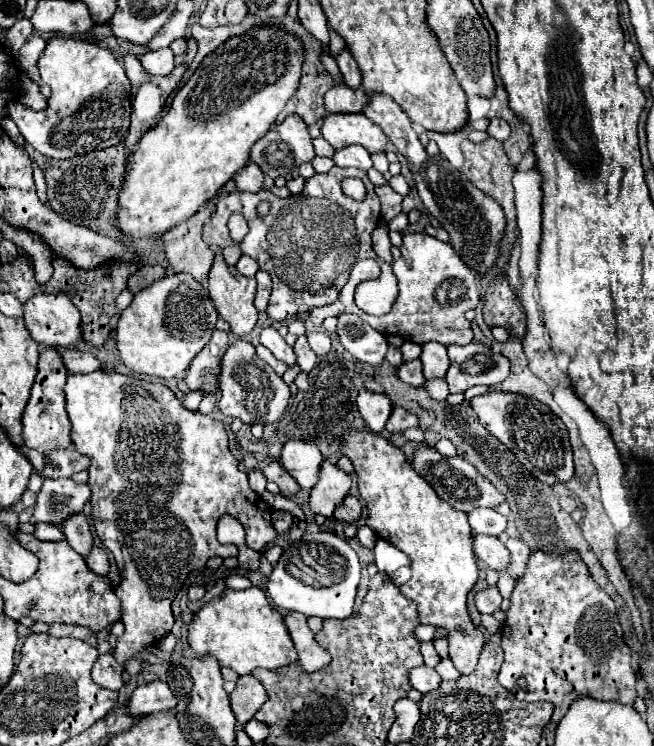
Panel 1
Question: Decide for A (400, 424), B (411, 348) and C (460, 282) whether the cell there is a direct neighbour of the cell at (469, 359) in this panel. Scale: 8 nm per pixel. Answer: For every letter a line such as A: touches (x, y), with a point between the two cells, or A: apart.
A: apart
B: apart
C: touches (460, 344)

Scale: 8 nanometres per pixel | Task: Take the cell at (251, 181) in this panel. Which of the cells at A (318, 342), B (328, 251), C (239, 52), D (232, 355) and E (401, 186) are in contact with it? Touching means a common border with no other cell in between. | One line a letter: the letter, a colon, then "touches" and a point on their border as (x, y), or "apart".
A: apart
B: touches (248, 191)
C: touches (240, 169)
D: apart
E: apart

